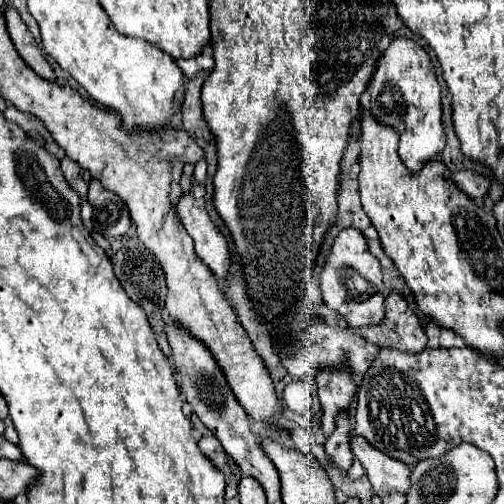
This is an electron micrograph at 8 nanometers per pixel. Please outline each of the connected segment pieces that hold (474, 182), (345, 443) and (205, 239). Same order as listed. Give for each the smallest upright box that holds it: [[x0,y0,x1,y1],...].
[[452,171,488,199],[326,415,354,471],[178,183,232,283]]

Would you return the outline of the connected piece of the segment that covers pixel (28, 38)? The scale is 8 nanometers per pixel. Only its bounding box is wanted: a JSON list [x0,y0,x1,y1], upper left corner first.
[4,5,54,81]

